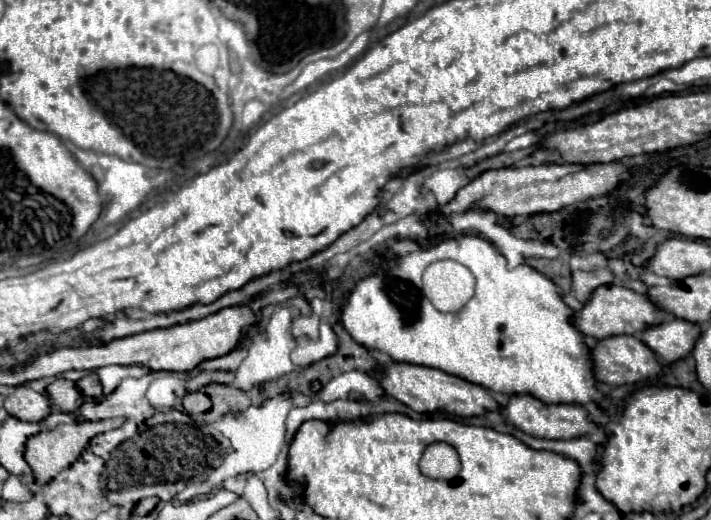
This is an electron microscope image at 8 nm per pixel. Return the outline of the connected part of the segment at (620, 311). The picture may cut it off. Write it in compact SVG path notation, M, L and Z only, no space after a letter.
M600 285L592 291L590 299L584 303L584 307L580 311L576 311L572 315L572 325L586 337L594 337L594 339L604 339L608 335L634 335L638 331L642 331L644 327L650 327L652 323L660 323L664 317L662 311L656 311L656 307L652 307L652 303L648 303L648 299L644 299L644 295L634 293L630 289L624 287L616 287L616 285Z

